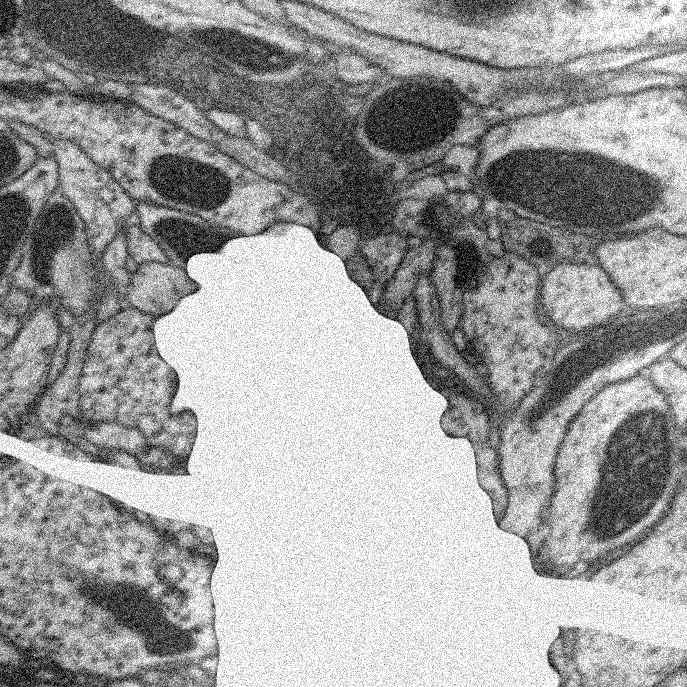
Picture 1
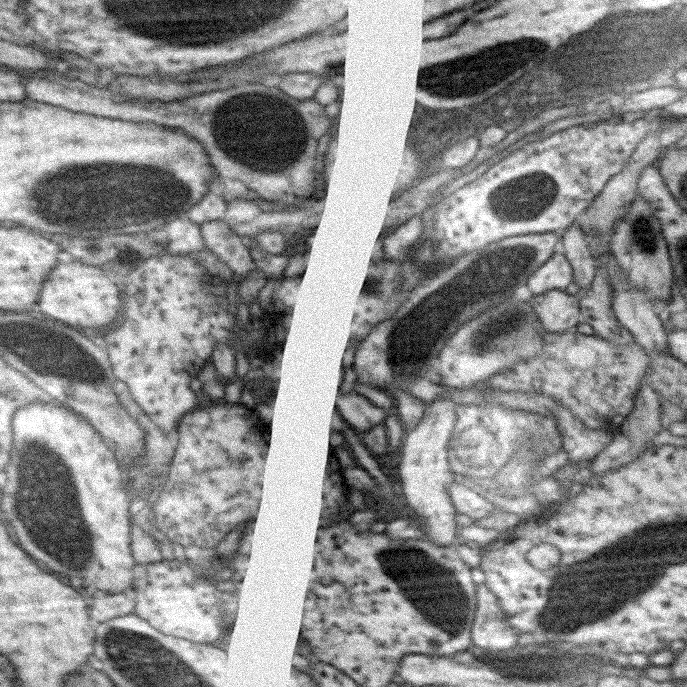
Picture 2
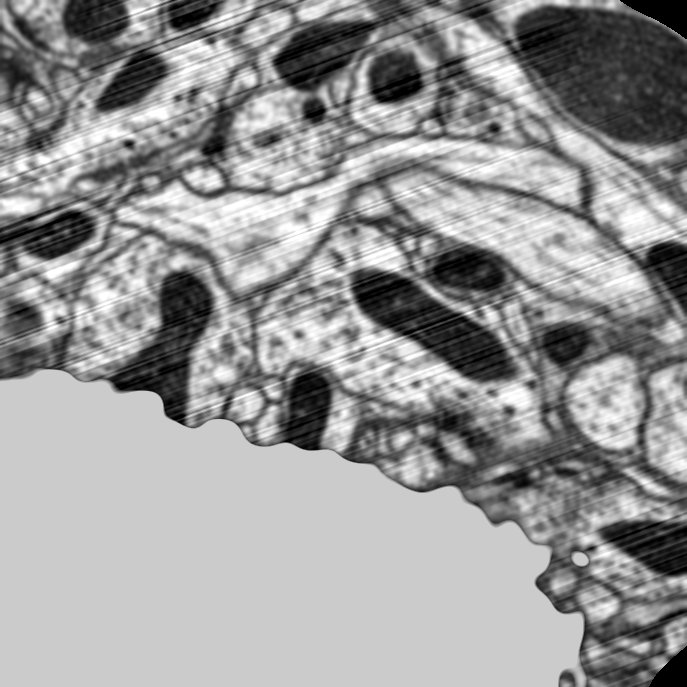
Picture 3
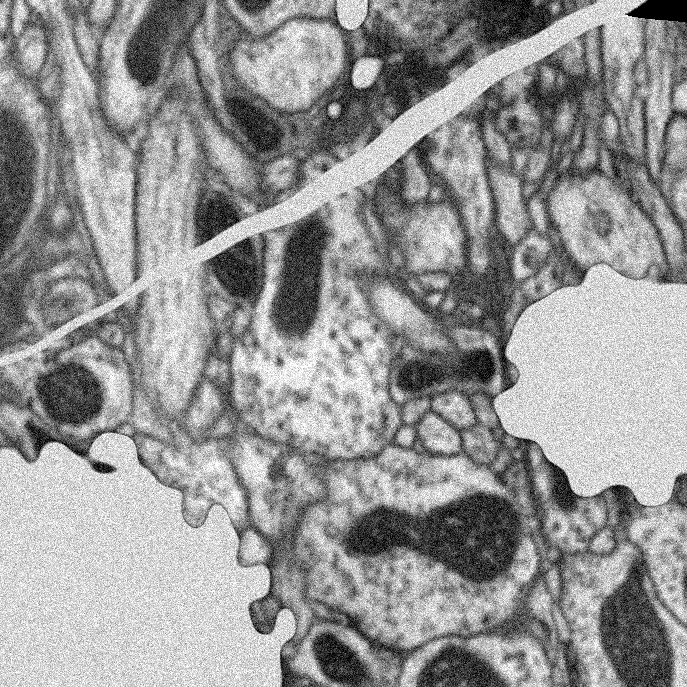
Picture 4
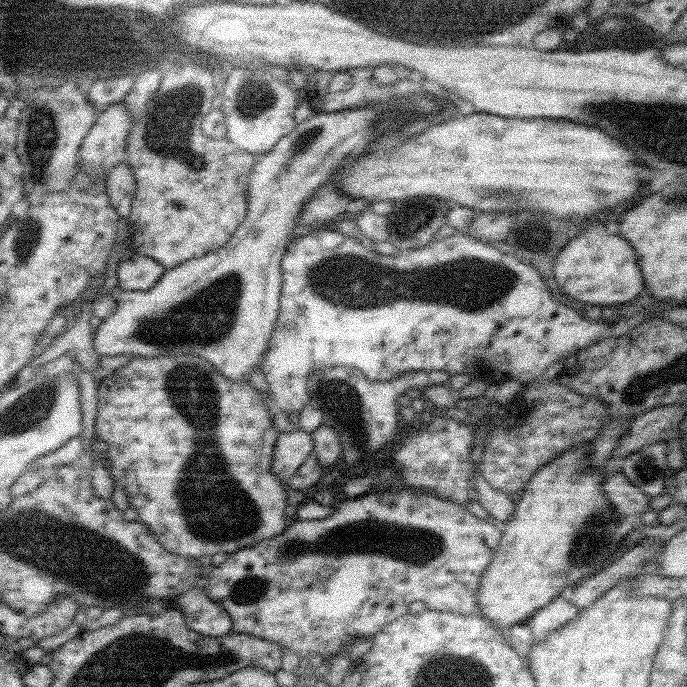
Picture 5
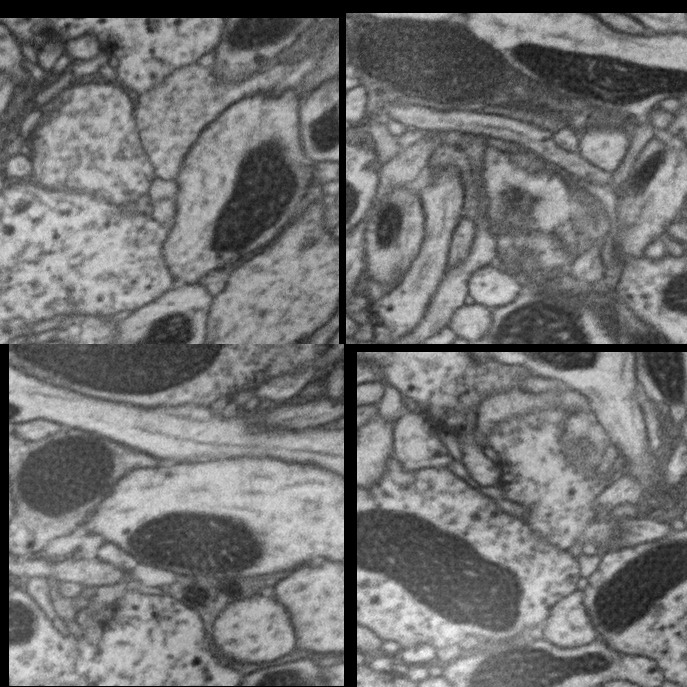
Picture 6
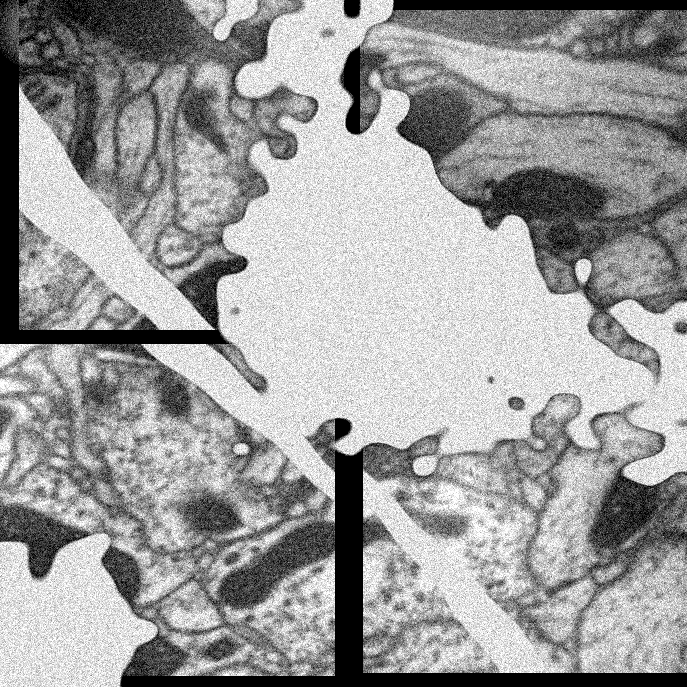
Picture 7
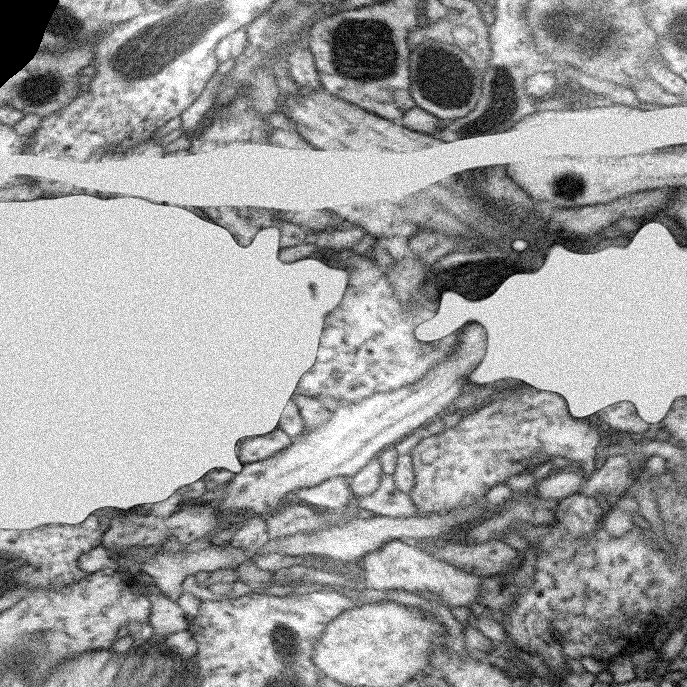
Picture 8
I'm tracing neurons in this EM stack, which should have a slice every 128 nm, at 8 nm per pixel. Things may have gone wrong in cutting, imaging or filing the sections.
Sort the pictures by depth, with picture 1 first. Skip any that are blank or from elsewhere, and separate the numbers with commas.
1, 2, 6, 7, 5, 3, 4, 8

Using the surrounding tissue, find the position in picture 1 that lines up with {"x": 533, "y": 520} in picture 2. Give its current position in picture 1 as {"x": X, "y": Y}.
{"x": 172, "y": 536}

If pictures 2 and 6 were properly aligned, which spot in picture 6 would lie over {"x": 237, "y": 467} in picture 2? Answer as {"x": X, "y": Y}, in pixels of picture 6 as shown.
{"x": 74, "y": 145}

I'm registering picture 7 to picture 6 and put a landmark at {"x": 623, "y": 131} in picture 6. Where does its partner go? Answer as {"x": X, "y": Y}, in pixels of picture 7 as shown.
{"x": 300, "y": 101}

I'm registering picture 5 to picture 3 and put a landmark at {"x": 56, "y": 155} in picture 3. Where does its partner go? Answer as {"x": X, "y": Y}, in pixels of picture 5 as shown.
{"x": 0, "y": 329}

